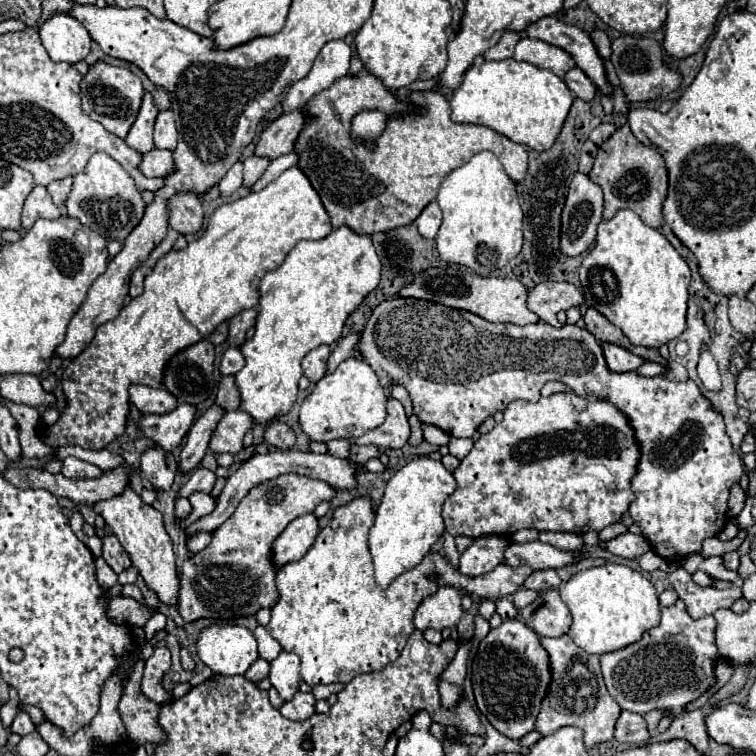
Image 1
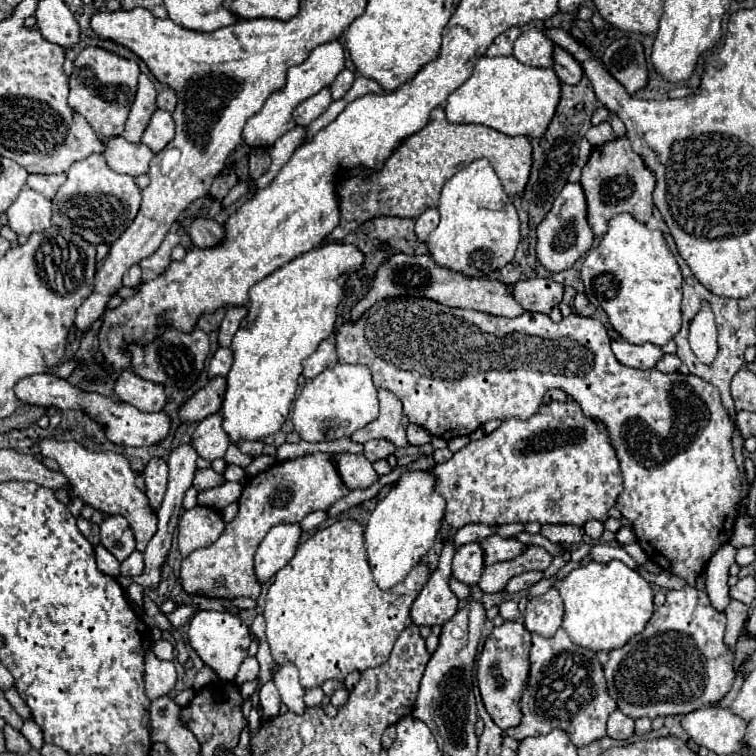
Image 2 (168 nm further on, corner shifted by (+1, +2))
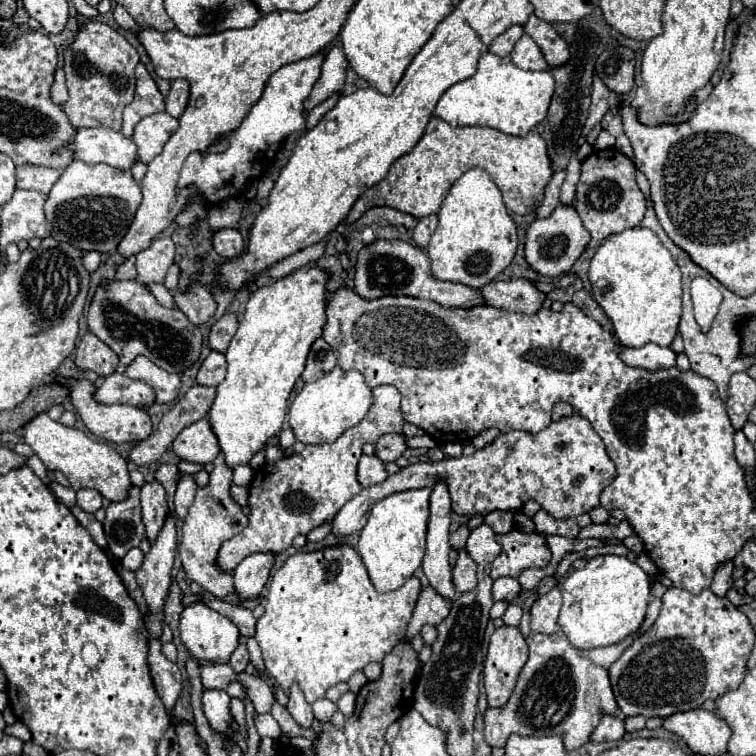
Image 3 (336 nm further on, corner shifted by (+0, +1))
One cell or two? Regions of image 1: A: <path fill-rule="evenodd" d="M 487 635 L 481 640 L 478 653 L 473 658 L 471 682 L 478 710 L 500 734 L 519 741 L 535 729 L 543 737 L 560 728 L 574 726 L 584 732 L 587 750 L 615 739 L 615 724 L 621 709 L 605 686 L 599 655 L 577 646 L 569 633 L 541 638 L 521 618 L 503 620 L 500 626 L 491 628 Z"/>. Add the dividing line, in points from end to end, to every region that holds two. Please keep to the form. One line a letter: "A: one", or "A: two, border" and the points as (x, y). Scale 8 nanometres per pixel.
A: two, border (541, 638), (539, 641), (550, 660), (551, 684), (542, 700), (535, 728)

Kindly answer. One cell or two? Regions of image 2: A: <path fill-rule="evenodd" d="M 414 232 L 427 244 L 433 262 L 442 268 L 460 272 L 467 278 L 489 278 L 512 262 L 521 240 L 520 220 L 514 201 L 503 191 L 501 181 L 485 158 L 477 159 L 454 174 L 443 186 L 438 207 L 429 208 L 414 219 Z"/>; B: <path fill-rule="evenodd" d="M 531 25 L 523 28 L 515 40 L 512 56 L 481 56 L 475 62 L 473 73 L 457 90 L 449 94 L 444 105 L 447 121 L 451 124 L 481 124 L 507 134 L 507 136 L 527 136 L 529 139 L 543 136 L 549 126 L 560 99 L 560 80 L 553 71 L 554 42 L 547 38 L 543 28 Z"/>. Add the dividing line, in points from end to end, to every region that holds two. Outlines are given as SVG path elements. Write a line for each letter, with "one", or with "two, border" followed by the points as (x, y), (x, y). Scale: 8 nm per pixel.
A: two, border (438, 207), (438, 223), (428, 234), (425, 241)
B: two, border (512, 55), (527, 65), (551, 67)

